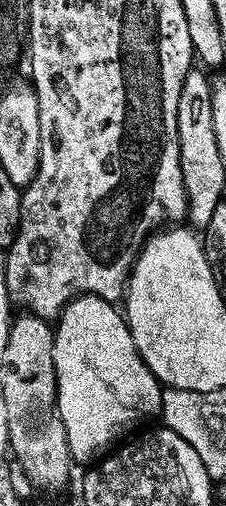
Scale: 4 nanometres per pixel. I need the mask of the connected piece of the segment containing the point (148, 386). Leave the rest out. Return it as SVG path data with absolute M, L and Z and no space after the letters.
M79 295L67 304L58 324L68 330L59 331L55 339L58 412L67 430L71 459L76 464L92 466L105 459L113 449L111 446L119 445L121 438L140 422L161 413L164 390L139 354L126 318L113 303L96 296Z

